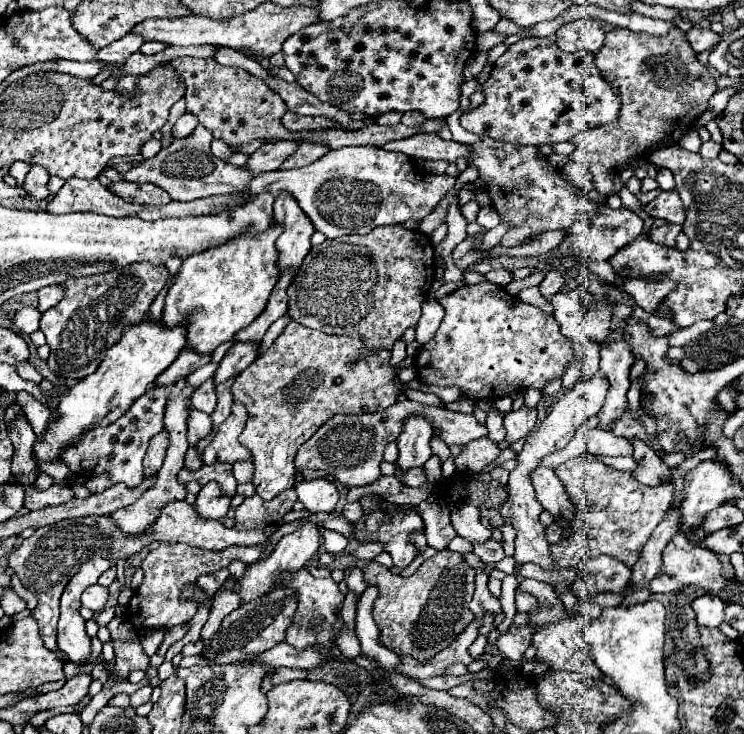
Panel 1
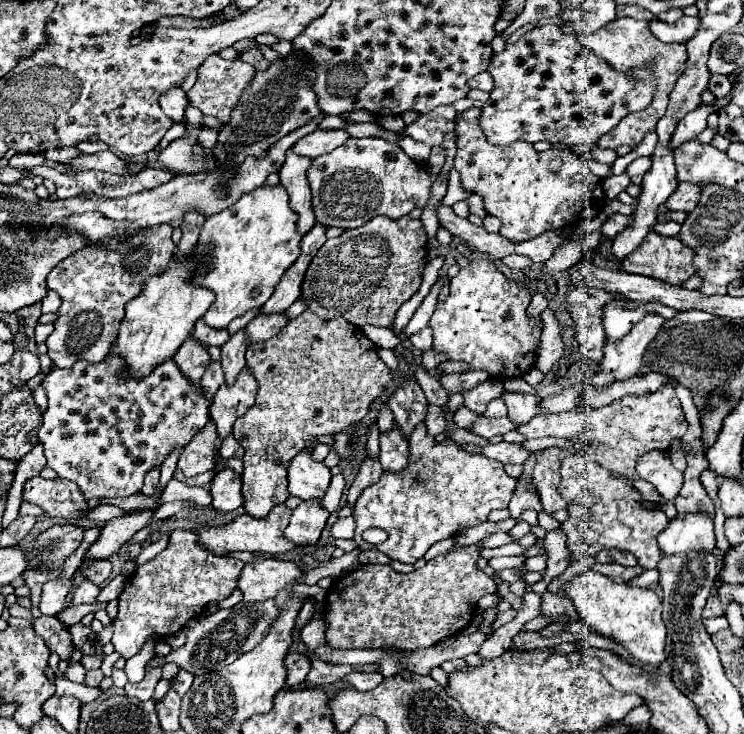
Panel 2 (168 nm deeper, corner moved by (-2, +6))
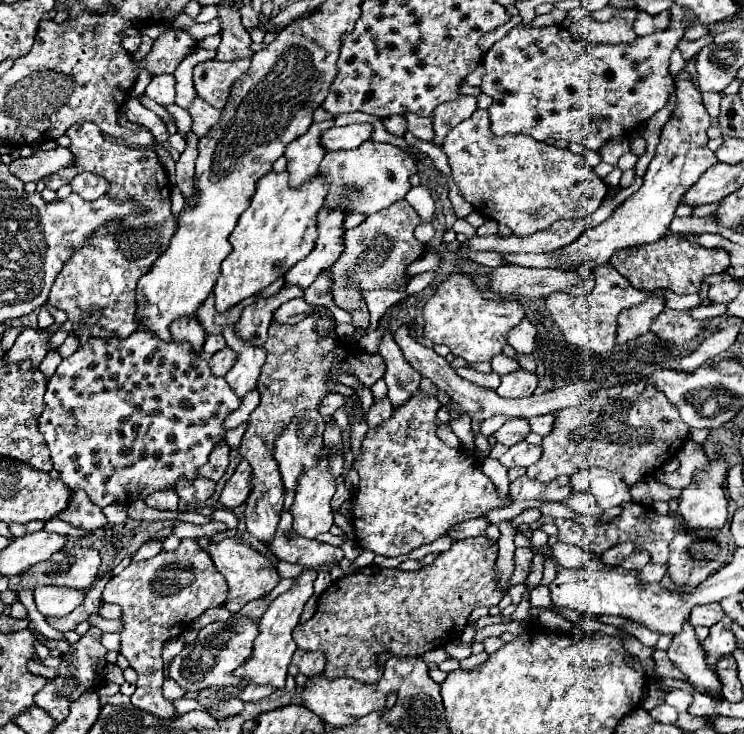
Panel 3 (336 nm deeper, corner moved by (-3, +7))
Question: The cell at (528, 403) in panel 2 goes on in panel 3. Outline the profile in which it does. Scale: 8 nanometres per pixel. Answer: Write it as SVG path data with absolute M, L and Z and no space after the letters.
M519 369L517 373L509 373L501 377L501 385L497 393L501 397L529 397L537 387L537 375Z

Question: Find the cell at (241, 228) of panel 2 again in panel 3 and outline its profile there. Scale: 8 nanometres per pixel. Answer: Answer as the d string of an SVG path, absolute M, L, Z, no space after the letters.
M269 171L257 181L251 205L241 213L237 227L233 229L229 243L233 245L231 255L223 261L221 277L213 287L215 309L225 313L239 301L257 295L261 289L285 275L297 261L305 259L317 239L315 219L327 195L327 185L321 177L305 183L299 189L287 185L287 173Z

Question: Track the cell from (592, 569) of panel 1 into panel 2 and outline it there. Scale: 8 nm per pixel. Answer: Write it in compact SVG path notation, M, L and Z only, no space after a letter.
M602 550L596 556L596 562L616 562L622 566L636 566L638 564L638 560L634 560L634 556L630 556L628 552L622 552L622 550Z

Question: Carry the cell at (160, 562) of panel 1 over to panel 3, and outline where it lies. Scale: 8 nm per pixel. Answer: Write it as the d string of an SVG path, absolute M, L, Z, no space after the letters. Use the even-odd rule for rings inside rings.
M183 539L175 551L161 551L159 555L131 563L119 575L115 575L103 589L103 601L121 605L121 655L137 671L137 689L131 695L131 703L159 717L169 717L171 701L161 695L163 685L163 643L185 631L185 623L191 623L203 611L219 607L227 601L229 587L223 575L217 571L213 559L203 551L197 539ZM159 591L177 591L161 595Z

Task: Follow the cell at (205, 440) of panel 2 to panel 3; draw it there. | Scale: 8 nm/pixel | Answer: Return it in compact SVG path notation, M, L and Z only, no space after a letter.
M219 441L211 451L209 461L203 467L199 467L199 475L211 481L219 481L229 465L229 451L231 451L229 445L225 441Z

